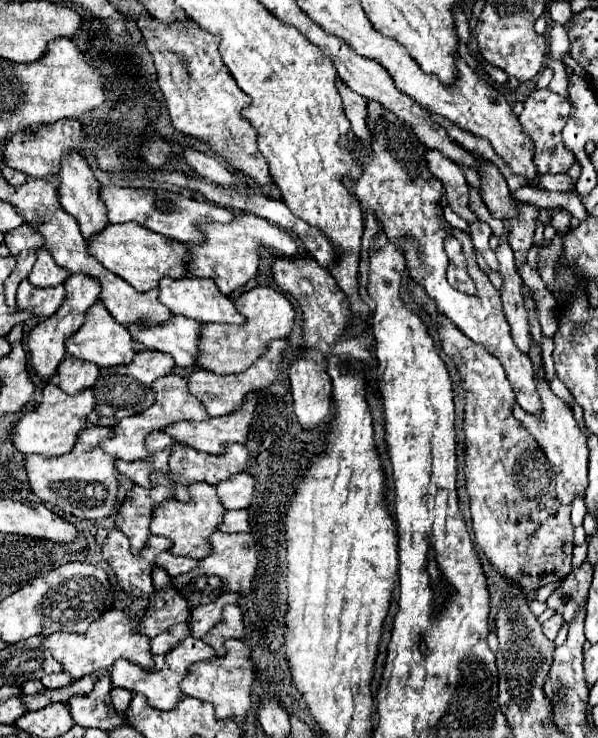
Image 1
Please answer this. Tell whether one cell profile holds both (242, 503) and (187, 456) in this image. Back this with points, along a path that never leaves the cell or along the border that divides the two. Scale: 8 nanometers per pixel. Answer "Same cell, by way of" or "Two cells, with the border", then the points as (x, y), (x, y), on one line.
Two cells, with the border (215, 486), (218, 485), (221, 481), (227, 480), (227, 477), (234, 476), (234, 474), (244, 472)

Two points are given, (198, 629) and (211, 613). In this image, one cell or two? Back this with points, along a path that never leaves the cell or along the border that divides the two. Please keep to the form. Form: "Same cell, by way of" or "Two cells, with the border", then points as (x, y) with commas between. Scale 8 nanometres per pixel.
Same cell, by way of (206, 620)

